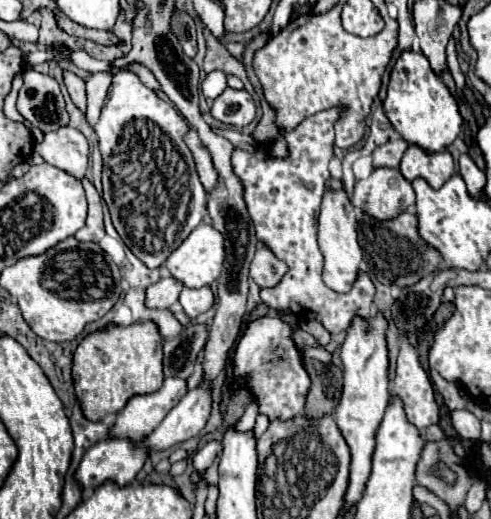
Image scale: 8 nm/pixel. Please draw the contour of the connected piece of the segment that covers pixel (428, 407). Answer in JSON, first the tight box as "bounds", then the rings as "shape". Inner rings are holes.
{"bounds":[390,335,438,430],"shape":[[[402,335],[401,346],[390,396],[394,398],[394,394],[398,394],[404,402],[408,420],[424,430],[432,424],[438,424],[438,404],[434,400],[434,390],[428,374],[420,366],[416,348],[410,343],[408,336]]]}

